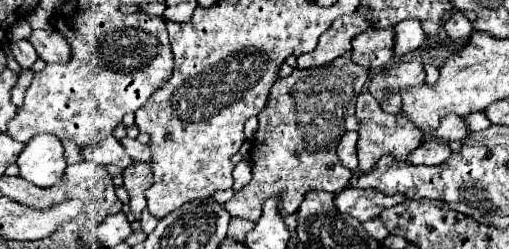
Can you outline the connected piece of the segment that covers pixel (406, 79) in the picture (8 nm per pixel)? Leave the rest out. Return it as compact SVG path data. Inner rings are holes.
M399 62L383 68L369 80L371 96L381 104L387 114L399 114L401 88L423 84L425 70L419 62Z

